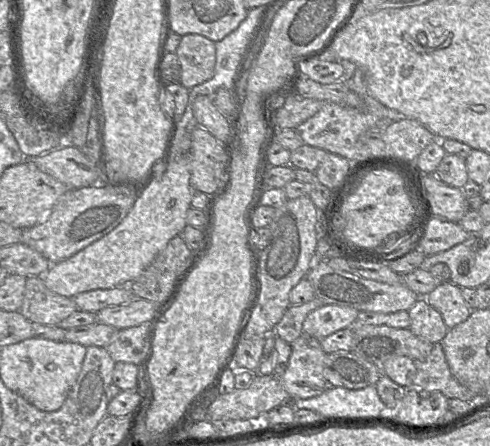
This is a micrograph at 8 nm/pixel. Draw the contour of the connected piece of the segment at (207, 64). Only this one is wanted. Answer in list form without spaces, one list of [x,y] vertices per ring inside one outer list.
[[[199,34],[183,35],[175,51],[180,66],[180,84],[188,90],[214,76],[215,42]]]

